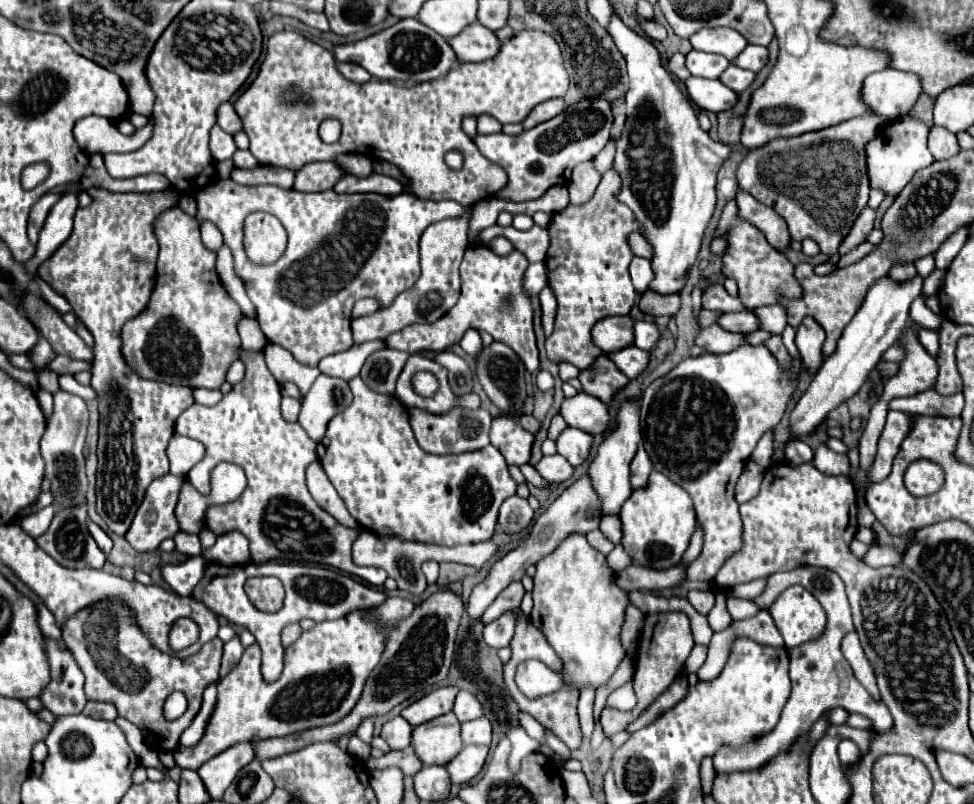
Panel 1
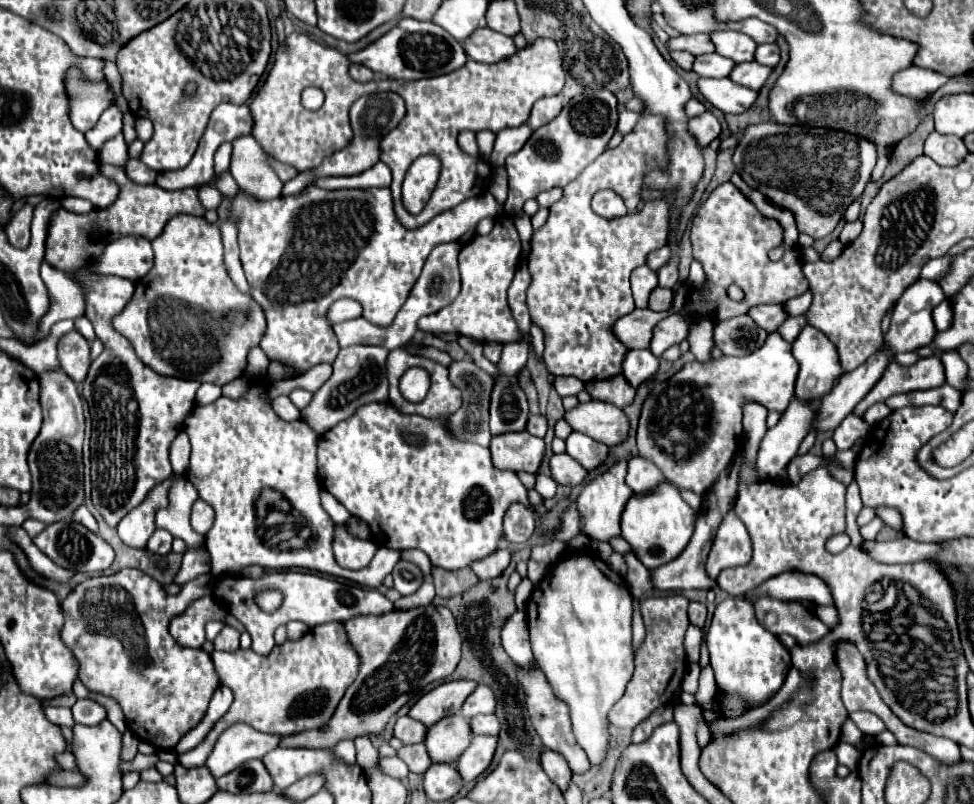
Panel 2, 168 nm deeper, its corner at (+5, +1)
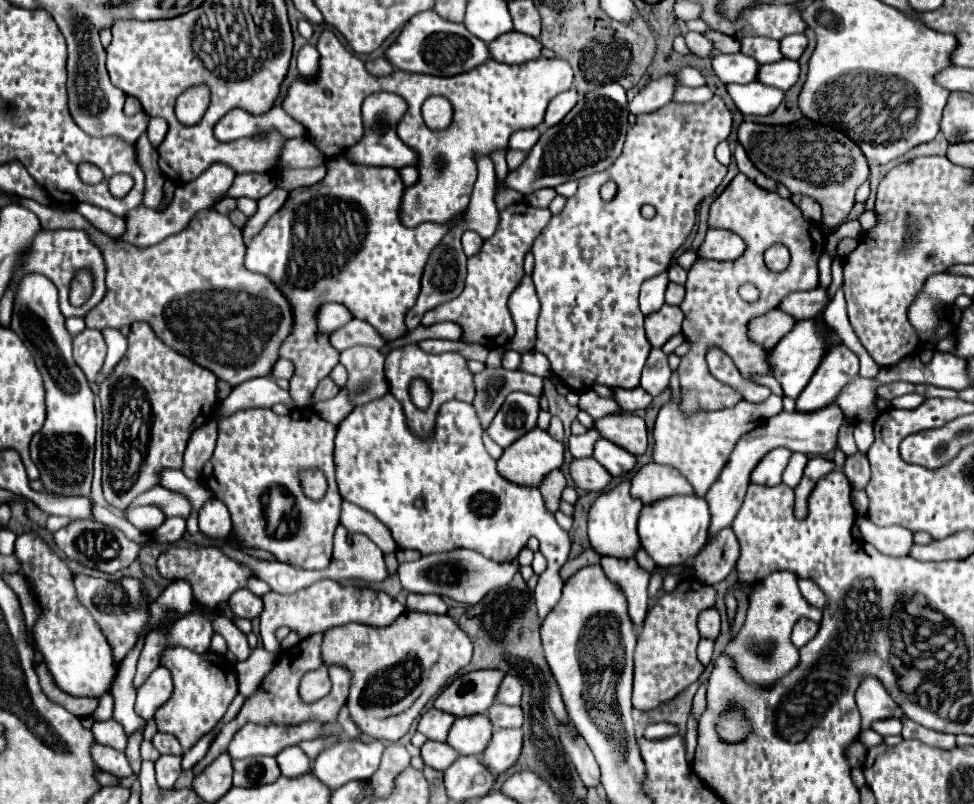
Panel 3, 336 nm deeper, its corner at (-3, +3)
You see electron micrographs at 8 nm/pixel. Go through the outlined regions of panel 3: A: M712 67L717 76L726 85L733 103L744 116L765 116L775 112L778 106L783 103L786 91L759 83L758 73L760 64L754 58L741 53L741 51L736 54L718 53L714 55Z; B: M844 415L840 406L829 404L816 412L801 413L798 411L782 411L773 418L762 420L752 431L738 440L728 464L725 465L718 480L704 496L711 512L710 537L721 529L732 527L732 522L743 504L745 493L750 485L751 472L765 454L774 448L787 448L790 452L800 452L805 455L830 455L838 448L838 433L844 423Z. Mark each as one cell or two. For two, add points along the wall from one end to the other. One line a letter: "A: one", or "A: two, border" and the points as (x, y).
A: two, border (757, 81), (734, 82), (726, 85)
B: one

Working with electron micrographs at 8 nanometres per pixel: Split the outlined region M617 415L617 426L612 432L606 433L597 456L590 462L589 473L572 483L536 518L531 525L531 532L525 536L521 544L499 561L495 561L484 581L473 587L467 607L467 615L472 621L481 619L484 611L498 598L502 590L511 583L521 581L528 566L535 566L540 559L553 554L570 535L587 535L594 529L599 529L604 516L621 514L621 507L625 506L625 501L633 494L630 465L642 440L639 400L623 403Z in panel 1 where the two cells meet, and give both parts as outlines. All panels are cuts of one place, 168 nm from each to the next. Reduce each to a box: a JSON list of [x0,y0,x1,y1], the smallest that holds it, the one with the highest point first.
[[588,400,642,517],[467,474,603,621]]

